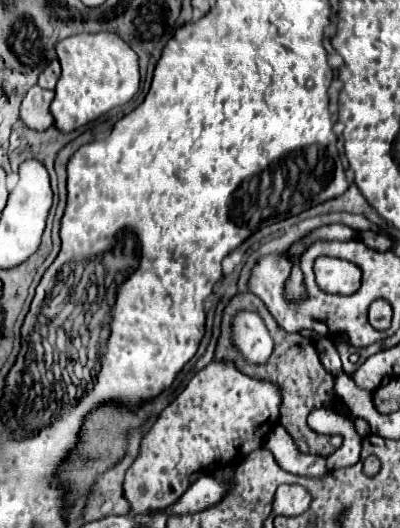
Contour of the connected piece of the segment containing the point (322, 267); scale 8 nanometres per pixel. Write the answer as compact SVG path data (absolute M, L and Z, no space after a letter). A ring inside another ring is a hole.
M317 257L313 271L317 285L325 293L353 295L361 287L361 269L355 263L335 257Z

